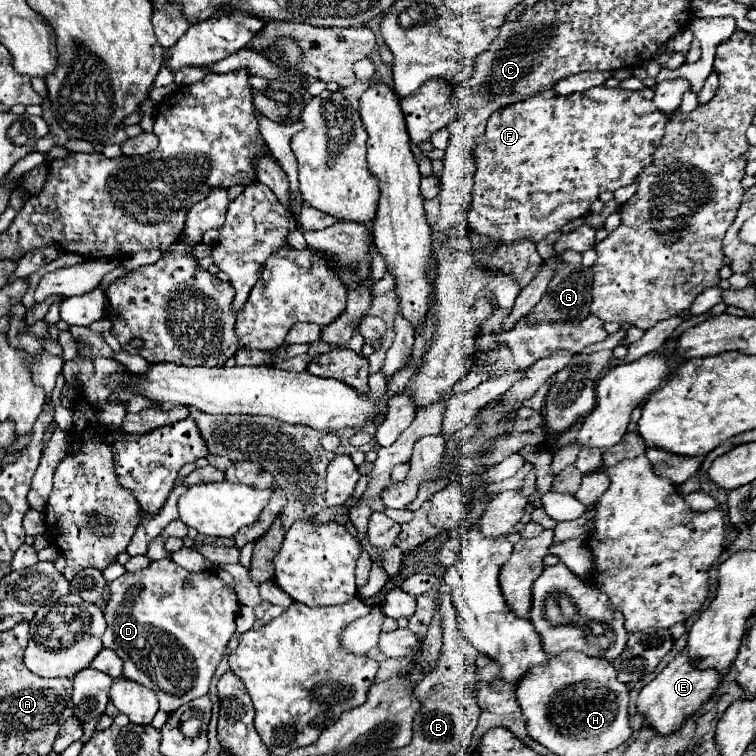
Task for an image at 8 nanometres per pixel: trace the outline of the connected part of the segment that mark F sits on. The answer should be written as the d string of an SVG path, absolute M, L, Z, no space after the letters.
M606 86L570 96L556 96L554 90L544 90L500 108L490 116L486 132L474 150L476 176L468 210L472 230L506 244L516 240L540 242L566 222L584 216L602 192L614 192L620 186L632 184L654 162L654 150L664 138L666 124L668 116L658 112L654 102L646 100L640 92Z

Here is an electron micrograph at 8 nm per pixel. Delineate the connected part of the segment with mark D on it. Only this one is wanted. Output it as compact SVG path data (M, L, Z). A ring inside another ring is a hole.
M172 558L156 560L140 572L122 574L114 582L110 582L110 592L110 602L104 608L108 628L102 636L102 642L104 648L114 650L124 660L122 678L154 690L160 700L160 710L168 714L176 712L176 708L180 708L182 704L208 694L214 670L226 654L226 644L236 630L234 620L240 612L236 592L230 590L214 570L188 572Z

